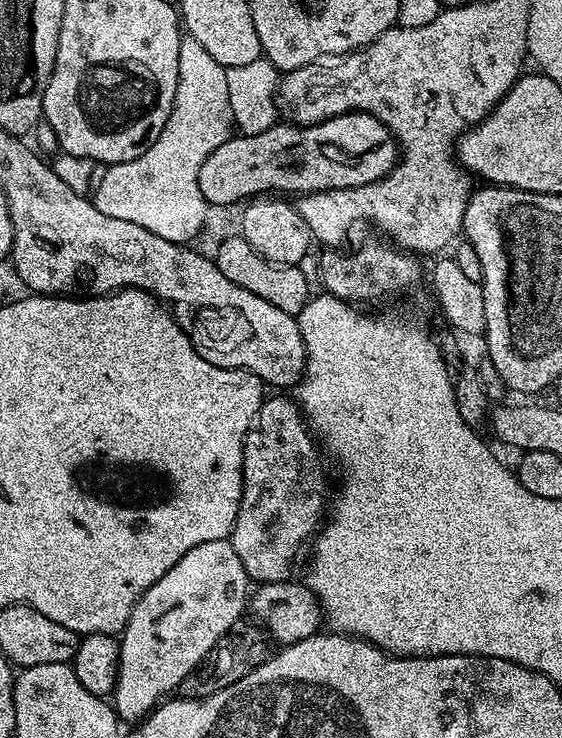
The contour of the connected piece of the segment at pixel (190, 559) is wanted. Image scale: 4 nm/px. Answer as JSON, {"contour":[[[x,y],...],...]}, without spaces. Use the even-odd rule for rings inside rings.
{"contour":[[[219,540],[218,542],[202,542],[202,546],[194,546],[194,550],[190,550],[186,554],[182,554],[182,558],[178,558],[178,562],[174,566],[170,566],[170,570],[166,570],[166,574],[162,574],[162,578],[158,578],[158,582],[154,582],[154,586],[150,586],[150,590],[146,590],[140,595],[139,602],[134,606],[134,610],[128,619],[128,625],[124,627],[120,641],[120,665],[118,666],[118,678],[116,679],[116,690],[114,693],[114,707],[117,717],[121,721],[139,722],[157,707],[165,698],[171,697],[173,693],[179,689],[183,680],[193,675],[196,669],[203,665],[208,655],[212,653],[213,648],[227,637],[233,628],[237,627],[239,618],[243,612],[246,612],[246,605],[250,600],[250,581],[246,570],[242,566],[242,558],[238,558],[238,554],[234,554],[234,546],[228,540]]]}

